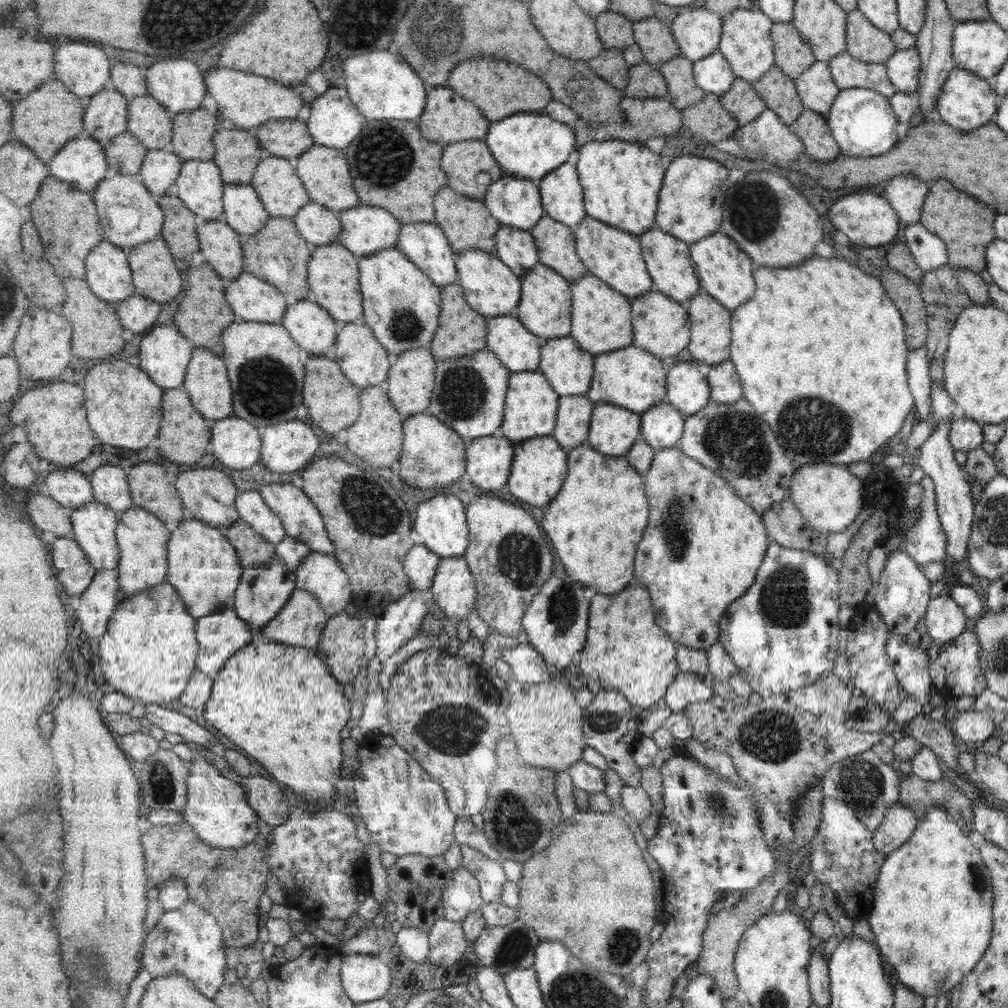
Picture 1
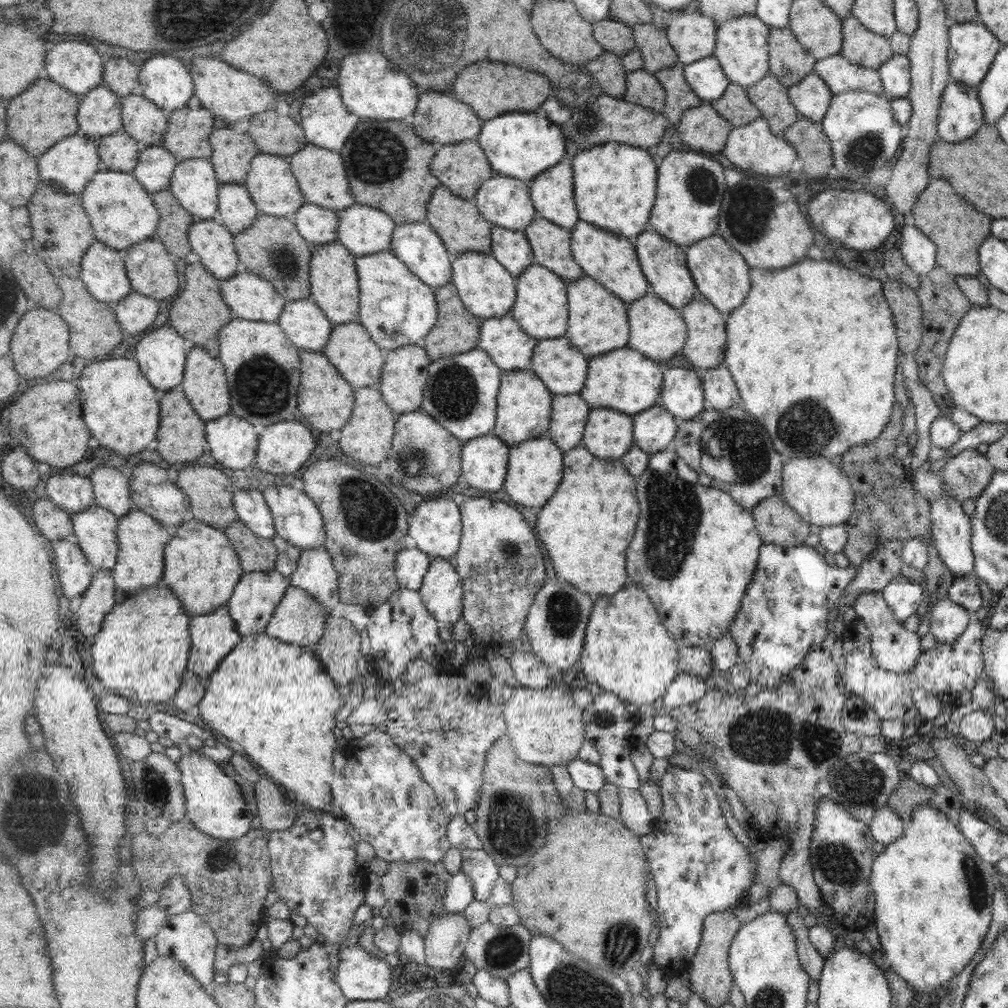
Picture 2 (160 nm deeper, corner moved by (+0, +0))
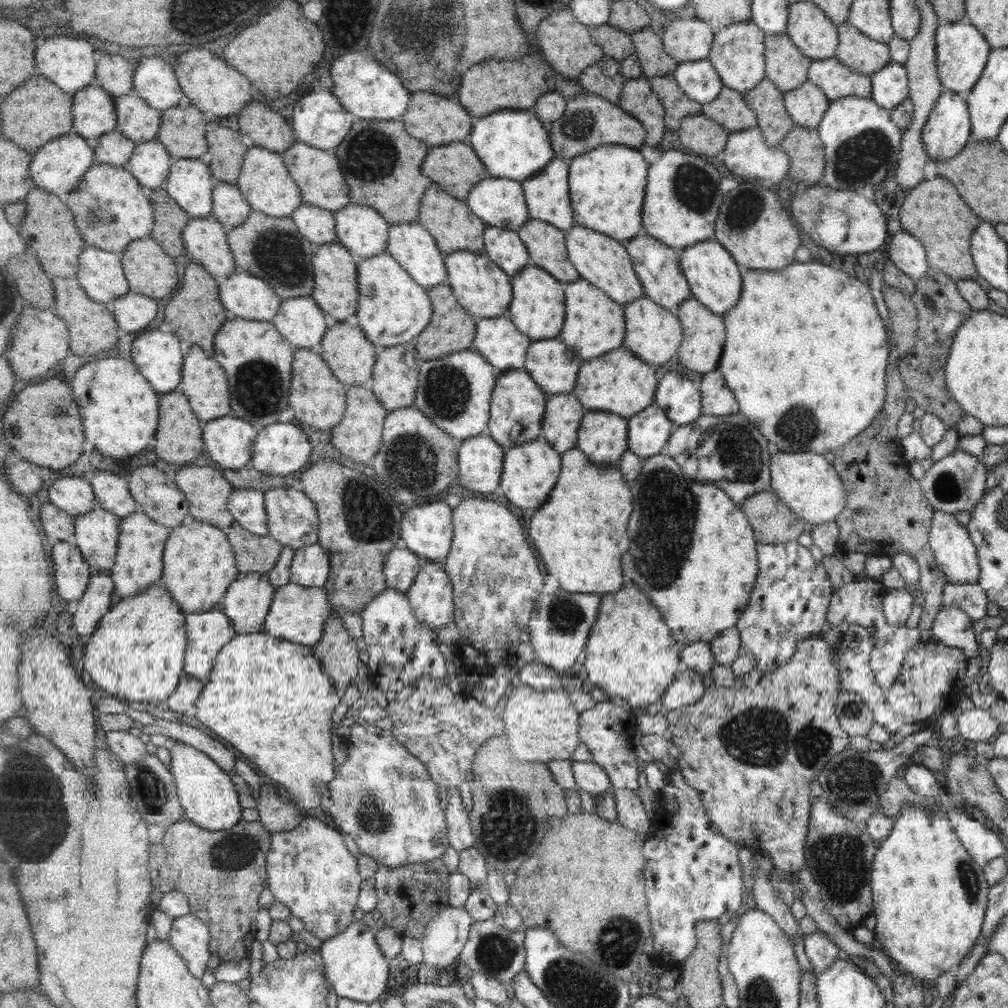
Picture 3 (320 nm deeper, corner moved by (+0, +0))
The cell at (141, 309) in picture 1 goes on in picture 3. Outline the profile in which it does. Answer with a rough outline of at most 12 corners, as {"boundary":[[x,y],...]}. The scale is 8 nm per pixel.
{"boundary":[[132,290],[110,306],[122,332],[147,328],[157,300]]}

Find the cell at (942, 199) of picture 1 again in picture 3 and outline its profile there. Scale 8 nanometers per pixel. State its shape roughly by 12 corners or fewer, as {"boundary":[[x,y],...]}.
{"boundary":[[939,175],[907,190],[900,226],[929,268],[979,278],[970,257],[981,221]]}

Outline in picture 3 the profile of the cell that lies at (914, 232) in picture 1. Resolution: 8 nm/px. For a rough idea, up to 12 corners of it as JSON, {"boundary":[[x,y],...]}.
{"boundary":[[903,230],[888,260],[913,281],[929,270],[921,243]]}

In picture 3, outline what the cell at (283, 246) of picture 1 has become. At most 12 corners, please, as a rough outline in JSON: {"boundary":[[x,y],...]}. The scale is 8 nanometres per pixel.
{"boundary":[[255,209],[227,230],[239,268],[284,300],[311,296],[315,246]]}

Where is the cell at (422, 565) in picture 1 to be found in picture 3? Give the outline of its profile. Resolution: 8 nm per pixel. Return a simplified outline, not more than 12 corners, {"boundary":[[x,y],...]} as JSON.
{"boundary":[[396,548],[384,564],[389,588],[407,592],[422,558]]}

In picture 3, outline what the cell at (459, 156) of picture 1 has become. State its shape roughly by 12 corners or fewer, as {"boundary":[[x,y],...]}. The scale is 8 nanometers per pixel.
{"boundary":[[469,142],[431,147],[425,174],[457,199],[491,178]]}

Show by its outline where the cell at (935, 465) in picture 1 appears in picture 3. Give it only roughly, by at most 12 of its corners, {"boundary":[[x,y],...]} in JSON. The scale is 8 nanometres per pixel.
{"boundary":[[932,511],[928,544],[946,584],[975,584],[975,546],[953,513]]}

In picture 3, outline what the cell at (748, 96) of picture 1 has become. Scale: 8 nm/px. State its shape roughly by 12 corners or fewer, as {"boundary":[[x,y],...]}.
{"boundary":[[725,87],[701,113],[730,133],[758,127],[743,93]]}

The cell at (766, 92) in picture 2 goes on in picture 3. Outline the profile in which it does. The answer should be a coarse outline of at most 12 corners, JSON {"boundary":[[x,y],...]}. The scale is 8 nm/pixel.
{"boundary":[[769,77],[743,94],[776,148],[795,124]]}

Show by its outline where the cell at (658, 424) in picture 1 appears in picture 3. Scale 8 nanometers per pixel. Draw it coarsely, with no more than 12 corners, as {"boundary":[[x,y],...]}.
{"boundary":[[658,405],[629,419],[629,451],[665,452],[675,424]]}

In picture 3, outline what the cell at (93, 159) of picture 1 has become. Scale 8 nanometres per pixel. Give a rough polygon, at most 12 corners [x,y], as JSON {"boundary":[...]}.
{"boundary":[[76,133],[49,141],[33,158],[37,188],[62,197],[96,162]]}

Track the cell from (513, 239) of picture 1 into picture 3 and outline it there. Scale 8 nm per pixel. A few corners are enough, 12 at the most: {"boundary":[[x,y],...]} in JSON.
{"boundary":[[487,226],[485,254],[510,275],[531,263],[518,231]]}

